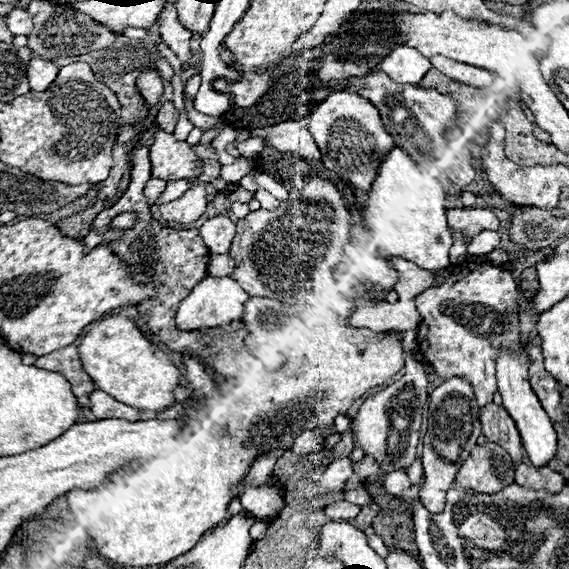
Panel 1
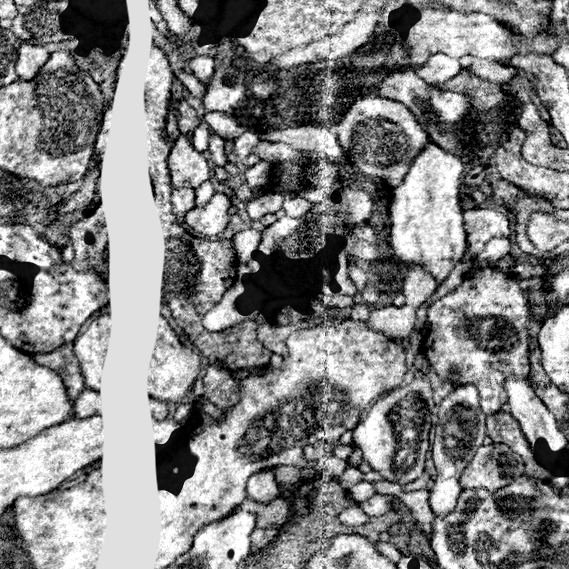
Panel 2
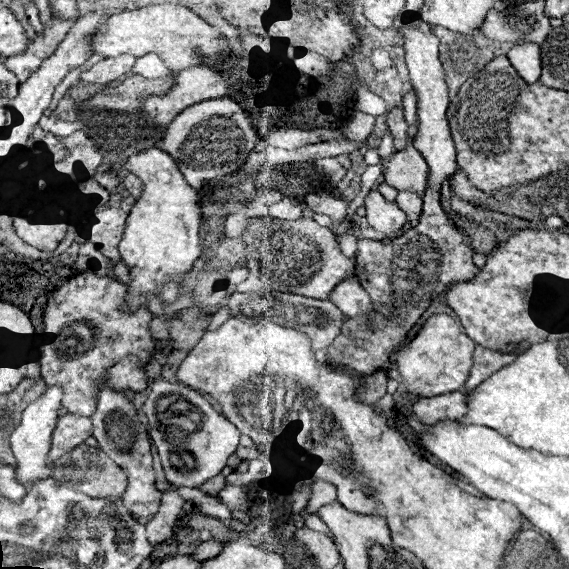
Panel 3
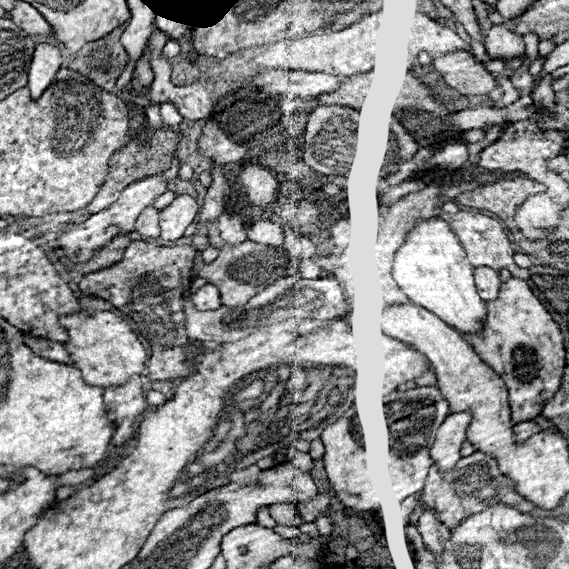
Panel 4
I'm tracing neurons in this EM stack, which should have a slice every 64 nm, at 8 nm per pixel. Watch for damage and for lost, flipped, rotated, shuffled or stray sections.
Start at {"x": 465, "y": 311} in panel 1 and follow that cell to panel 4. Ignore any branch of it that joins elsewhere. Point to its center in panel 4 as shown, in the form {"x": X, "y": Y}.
{"x": 521, "y": 341}

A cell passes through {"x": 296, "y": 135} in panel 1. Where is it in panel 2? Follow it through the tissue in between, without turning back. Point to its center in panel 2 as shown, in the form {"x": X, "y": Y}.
{"x": 310, "y": 138}

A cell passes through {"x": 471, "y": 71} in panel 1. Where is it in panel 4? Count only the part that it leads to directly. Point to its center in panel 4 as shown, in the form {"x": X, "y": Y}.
{"x": 461, "y": 72}

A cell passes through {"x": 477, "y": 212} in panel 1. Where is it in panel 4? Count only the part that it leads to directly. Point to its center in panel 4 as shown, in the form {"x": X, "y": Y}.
{"x": 483, "y": 239}

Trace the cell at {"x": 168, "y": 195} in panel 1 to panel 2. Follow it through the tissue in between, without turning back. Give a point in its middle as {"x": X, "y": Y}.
{"x": 203, "y": 194}

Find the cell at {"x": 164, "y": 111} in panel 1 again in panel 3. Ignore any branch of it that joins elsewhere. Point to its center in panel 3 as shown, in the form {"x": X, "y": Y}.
{"x": 398, "y": 128}

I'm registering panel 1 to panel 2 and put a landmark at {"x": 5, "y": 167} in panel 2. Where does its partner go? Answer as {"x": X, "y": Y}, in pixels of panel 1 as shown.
{"x": 27, "y": 172}

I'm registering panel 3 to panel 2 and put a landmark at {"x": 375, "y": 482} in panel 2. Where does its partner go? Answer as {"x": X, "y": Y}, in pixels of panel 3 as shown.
{"x": 214, "y": 481}

